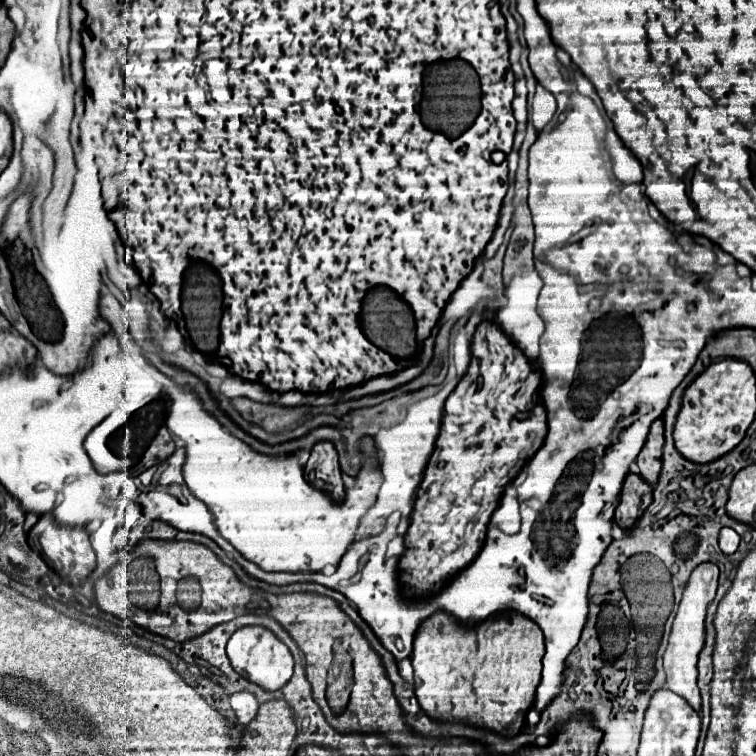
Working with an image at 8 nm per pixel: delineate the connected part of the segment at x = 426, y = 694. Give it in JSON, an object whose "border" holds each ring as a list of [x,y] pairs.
{"border":[[[438,610],[434,616],[426,618],[414,638],[412,650],[412,668],[414,668],[414,686],[416,698],[436,720],[452,722],[462,720],[468,724],[490,728],[498,734],[514,736],[520,732],[526,712],[534,702],[534,692],[540,682],[542,670],[542,656],[544,656],[544,634],[524,614],[510,610],[498,618],[488,618],[478,624],[462,624],[452,614]]]}

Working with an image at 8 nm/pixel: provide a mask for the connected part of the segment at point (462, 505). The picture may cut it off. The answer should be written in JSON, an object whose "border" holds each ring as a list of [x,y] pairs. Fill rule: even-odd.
{"border":[[[482,320],[472,338],[470,368],[446,400],[436,450],[424,470],[424,480],[410,516],[412,522],[404,536],[406,552],[400,556],[400,572],[408,596],[418,598],[420,594],[430,594],[446,576],[460,572],[480,552],[490,516],[500,502],[504,486],[516,478],[516,474],[528,462],[528,456],[542,446],[548,432],[540,384],[542,374],[536,362],[528,360],[526,354],[522,356],[522,350],[504,334],[504,330],[500,330],[496,322]]]}

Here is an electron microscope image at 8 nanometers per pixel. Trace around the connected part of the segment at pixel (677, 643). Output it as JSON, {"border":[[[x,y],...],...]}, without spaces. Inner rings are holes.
{"border":[[[710,562],[698,564],[692,570],[692,574],[690,574],[686,586],[684,586],[682,600],[680,600],[680,606],[678,606],[678,612],[676,612],[676,618],[674,618],[674,624],[672,624],[670,638],[668,638],[668,648],[664,652],[666,686],[672,692],[684,696],[688,700],[688,704],[694,706],[694,710],[700,710],[700,690],[696,686],[696,676],[698,676],[696,660],[698,660],[698,654],[704,646],[706,608],[712,602],[712,598],[716,594],[716,588],[718,588],[718,566],[710,564]]]}

